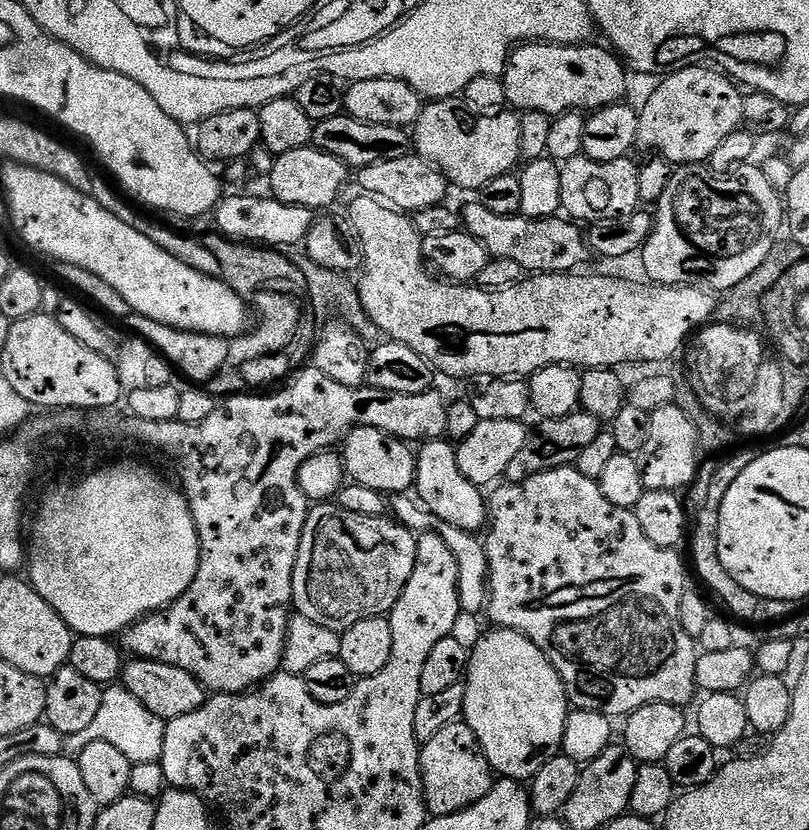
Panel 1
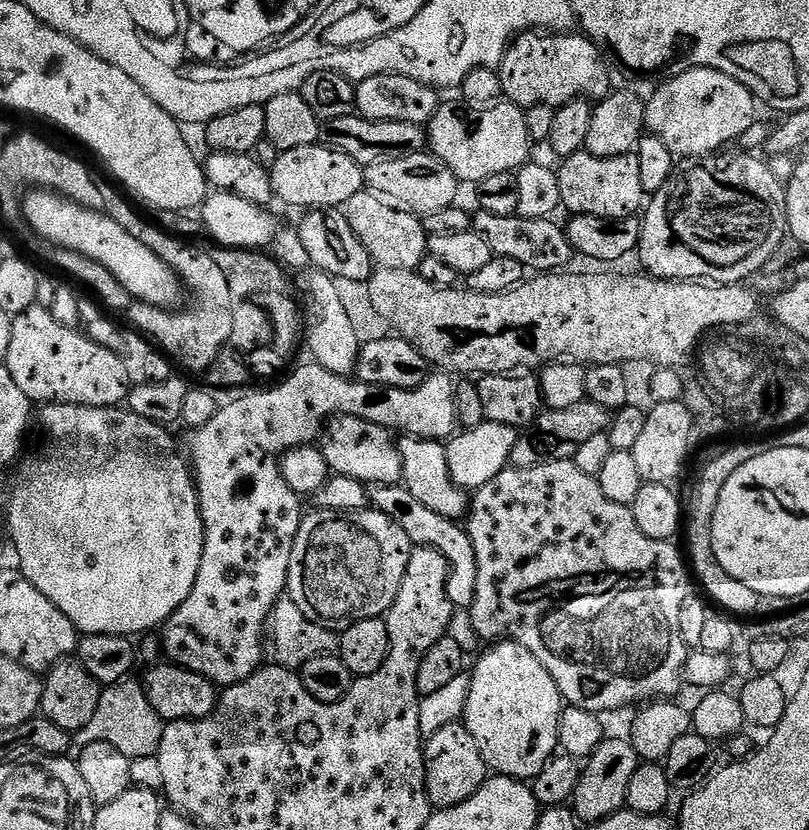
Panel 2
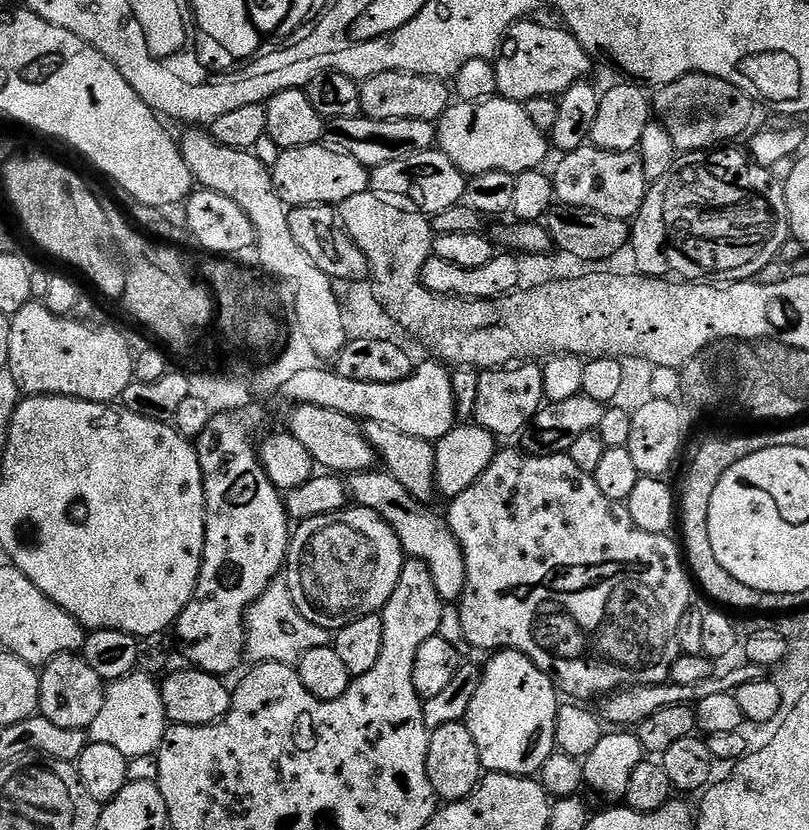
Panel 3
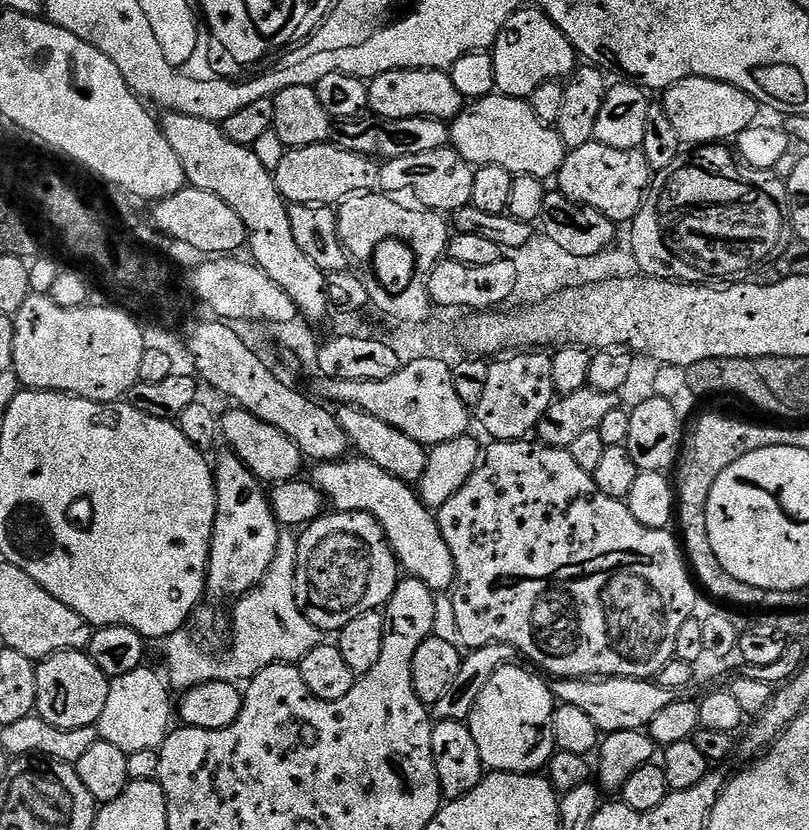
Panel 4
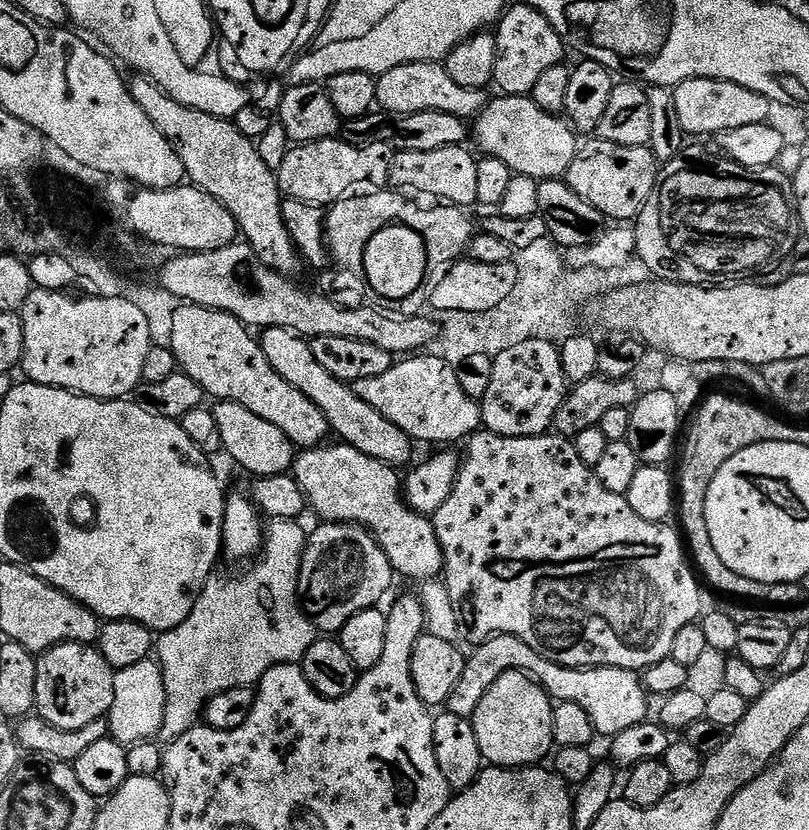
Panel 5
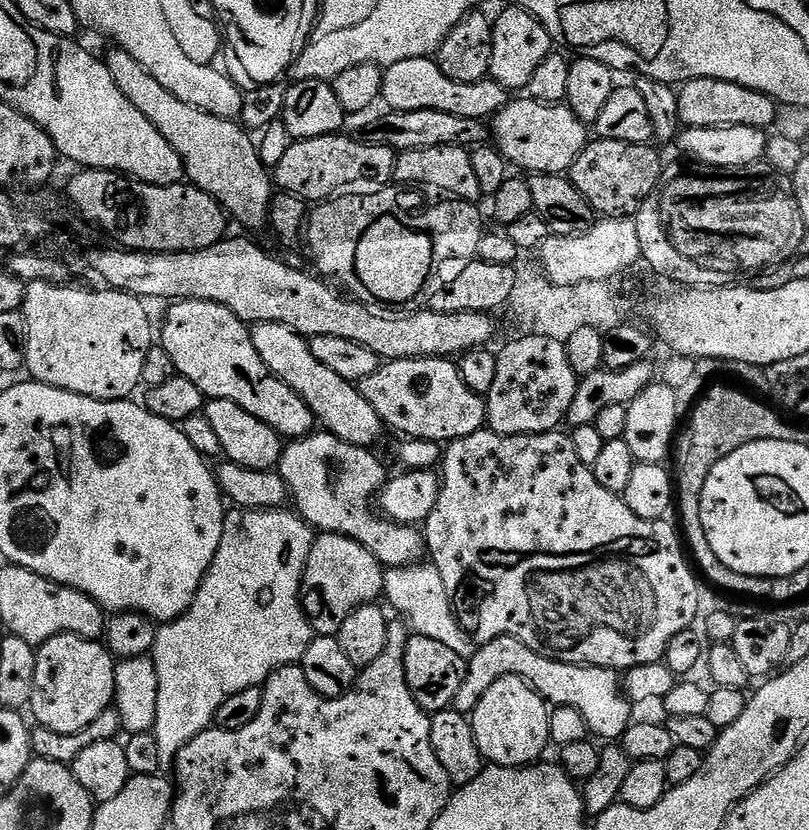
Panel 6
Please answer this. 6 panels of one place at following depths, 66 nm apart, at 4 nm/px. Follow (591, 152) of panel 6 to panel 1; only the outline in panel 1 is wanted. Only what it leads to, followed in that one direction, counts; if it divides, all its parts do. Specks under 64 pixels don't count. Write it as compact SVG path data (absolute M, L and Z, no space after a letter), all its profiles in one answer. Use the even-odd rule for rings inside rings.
M583 154L563 161L560 164L562 178L563 215L576 222L591 226L607 220L625 219L641 207L638 194L640 164L632 158L614 162L594 162Z

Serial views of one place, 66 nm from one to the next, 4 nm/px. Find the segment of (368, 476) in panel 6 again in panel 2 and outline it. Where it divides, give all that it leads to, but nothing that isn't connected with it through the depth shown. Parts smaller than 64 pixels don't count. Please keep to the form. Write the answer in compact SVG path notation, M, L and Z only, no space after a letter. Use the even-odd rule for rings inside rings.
M376 486L370 492L370 504L373 509L386 514L412 539L413 545L433 548L446 558L448 563L448 593L453 609L471 609L474 602L474 590L478 578L478 562L474 558L474 546L467 531L457 521L442 518L442 514L434 514L434 510L426 510L422 502L410 494L403 486Z

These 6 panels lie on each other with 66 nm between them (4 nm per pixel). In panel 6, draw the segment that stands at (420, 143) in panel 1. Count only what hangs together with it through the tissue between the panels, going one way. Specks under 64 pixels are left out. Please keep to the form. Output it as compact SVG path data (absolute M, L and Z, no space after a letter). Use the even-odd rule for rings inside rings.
M531 98L524 100L509 99L508 105L496 113L490 124L490 132L494 137L495 147L506 157L509 165L525 168L528 174L544 173L556 175L567 173L573 162L582 154L582 150L590 143L589 129L564 104L543 104Z

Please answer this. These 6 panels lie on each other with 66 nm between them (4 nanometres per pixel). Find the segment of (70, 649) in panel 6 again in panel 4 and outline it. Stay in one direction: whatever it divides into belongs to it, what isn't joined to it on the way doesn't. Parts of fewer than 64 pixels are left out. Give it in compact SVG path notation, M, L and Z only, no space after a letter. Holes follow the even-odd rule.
M56 652L36 664L38 698L36 712L46 722L59 728L93 726L106 707L106 694L110 694L110 678L83 652Z

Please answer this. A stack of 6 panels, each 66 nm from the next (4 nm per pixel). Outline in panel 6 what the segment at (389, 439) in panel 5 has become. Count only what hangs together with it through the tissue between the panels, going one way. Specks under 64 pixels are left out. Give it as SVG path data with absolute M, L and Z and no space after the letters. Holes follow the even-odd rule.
M253 324L250 331L254 350L258 350L262 362L266 362L268 369L279 380L286 382L286 386L290 386L290 390L294 390L294 394L298 394L298 398L306 402L306 406L310 406L317 425L323 431L342 438L342 442L350 442L350 446L367 449L376 446L372 444L383 438L386 426L382 418L378 418L378 410L374 410L374 406L370 406L370 402L362 398L359 387L353 381L322 366L322 362L314 358L305 337L290 330L290 326L281 324Z

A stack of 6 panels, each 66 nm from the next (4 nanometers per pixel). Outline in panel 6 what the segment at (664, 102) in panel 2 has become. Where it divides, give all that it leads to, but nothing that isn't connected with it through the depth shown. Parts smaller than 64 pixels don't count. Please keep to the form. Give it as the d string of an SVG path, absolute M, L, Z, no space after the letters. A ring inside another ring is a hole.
M698 78L686 80L678 88L678 110L681 125L690 128L725 128L726 126L754 126L771 129L776 123L777 101L758 90L725 80Z

